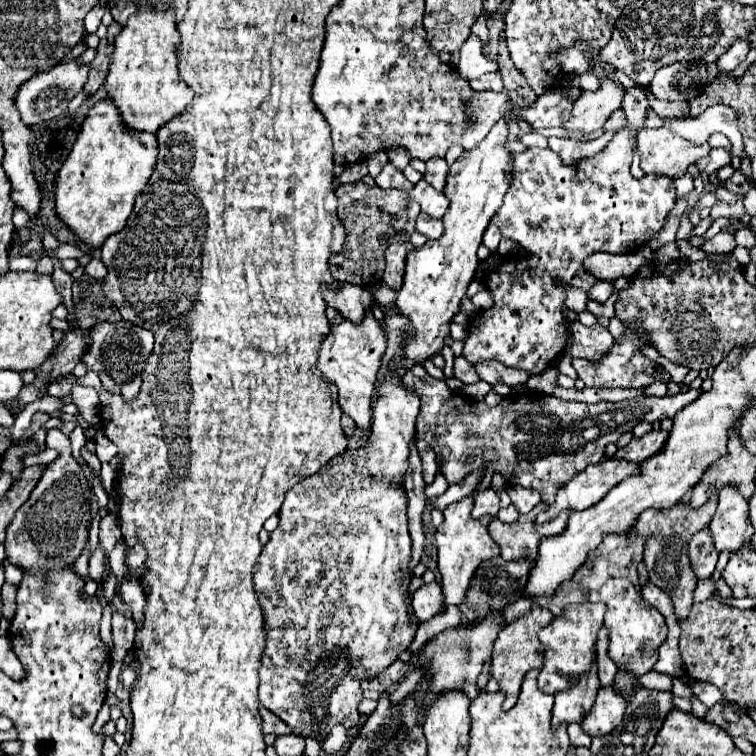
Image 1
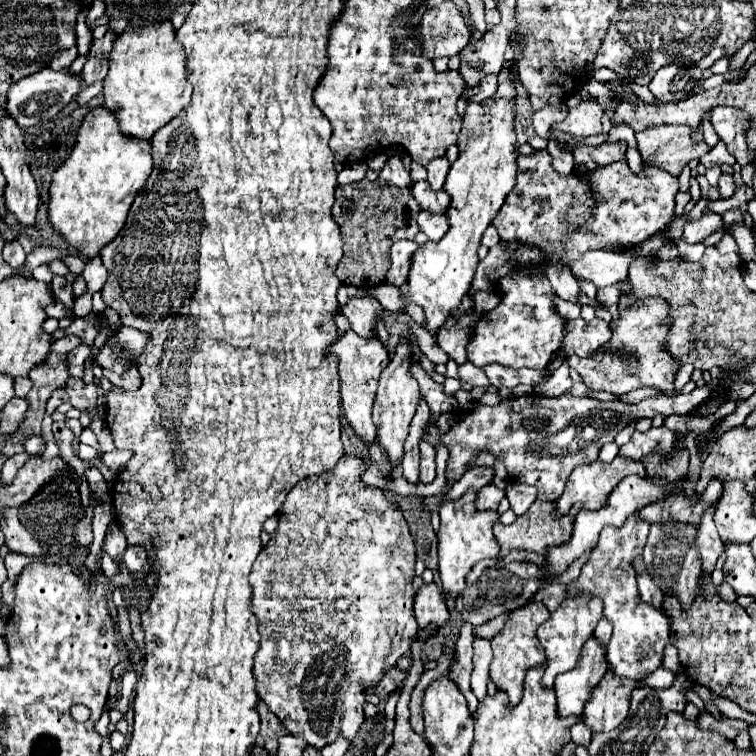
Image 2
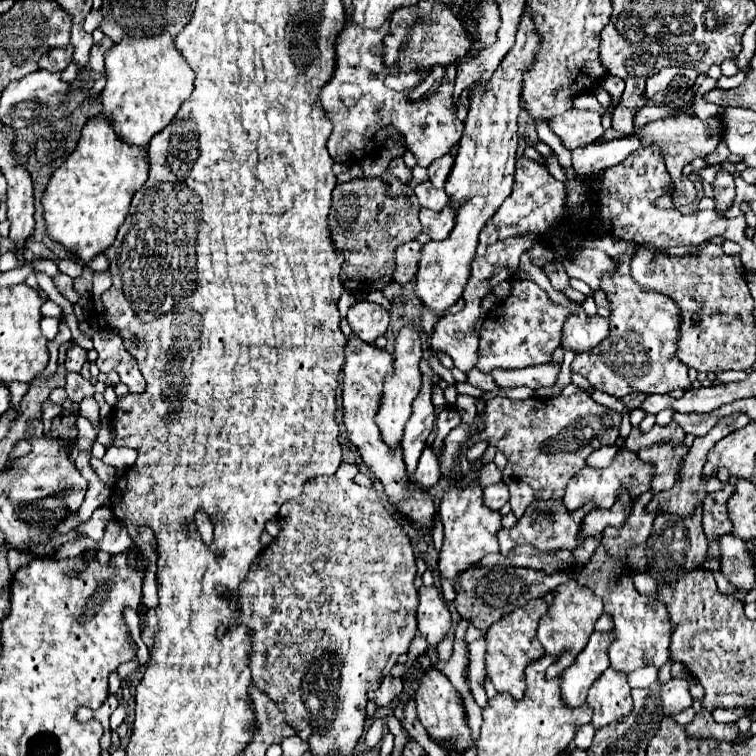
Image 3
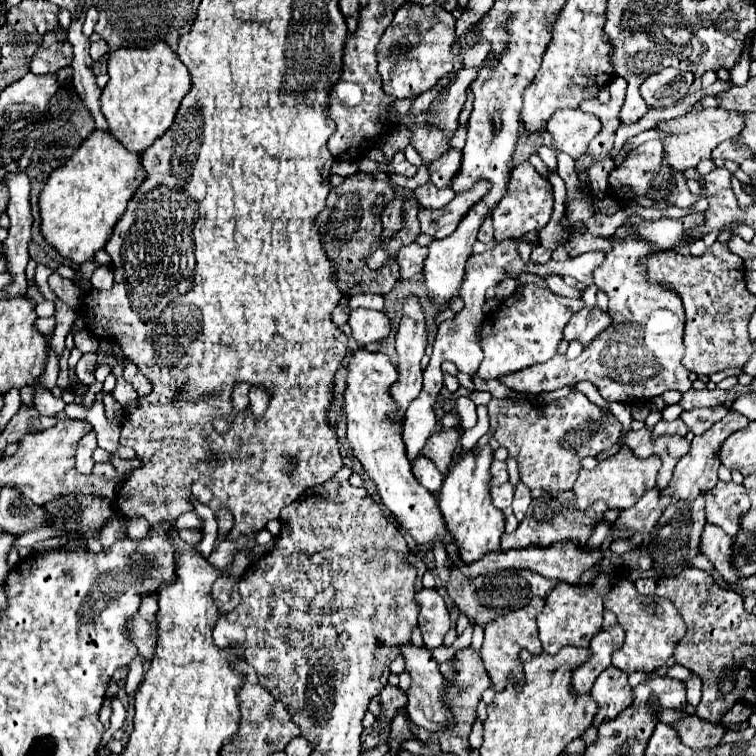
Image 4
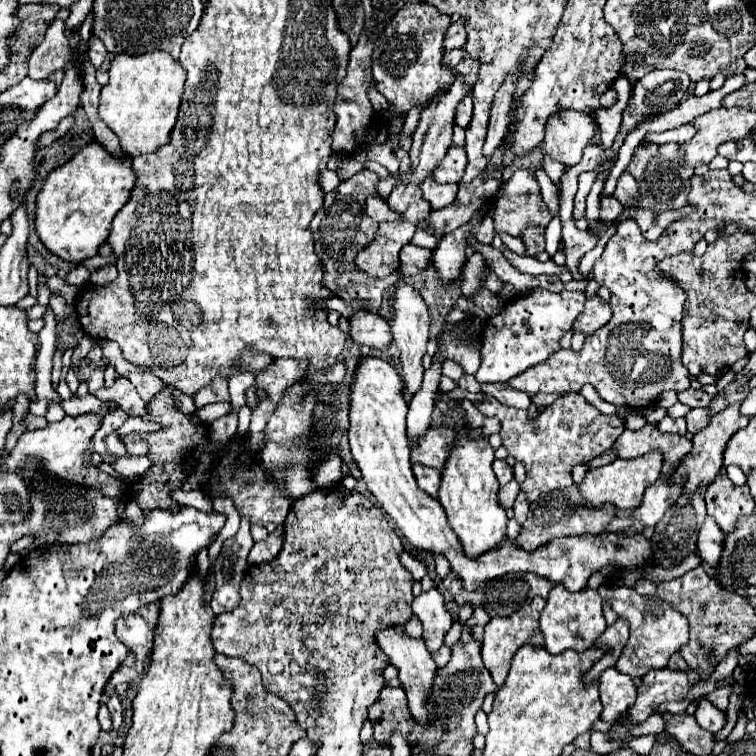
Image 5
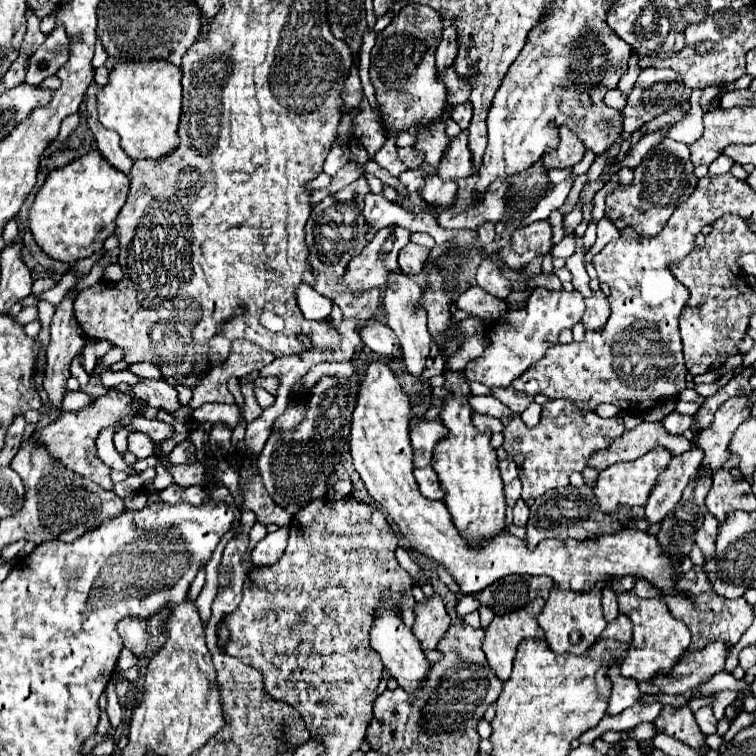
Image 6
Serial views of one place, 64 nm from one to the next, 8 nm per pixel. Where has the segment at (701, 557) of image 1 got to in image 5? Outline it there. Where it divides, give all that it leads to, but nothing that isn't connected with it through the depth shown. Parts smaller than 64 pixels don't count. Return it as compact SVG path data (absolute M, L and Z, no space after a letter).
M724 474L708 486L706 490L706 506L708 516L712 516L724 534L734 532L740 516L748 516L754 512L754 500L748 492L748 486L736 486Z

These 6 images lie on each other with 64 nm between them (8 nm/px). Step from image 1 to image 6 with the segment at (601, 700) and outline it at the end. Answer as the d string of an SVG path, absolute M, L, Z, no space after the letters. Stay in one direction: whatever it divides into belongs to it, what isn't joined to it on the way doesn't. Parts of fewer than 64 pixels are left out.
M612 666L608 670L608 678L612 682L612 690L608 696L608 716L616 716L620 714L624 708L630 708L632 704L636 704L640 700L640 690L638 690L638 682L634 678L626 678L620 674L618 666Z

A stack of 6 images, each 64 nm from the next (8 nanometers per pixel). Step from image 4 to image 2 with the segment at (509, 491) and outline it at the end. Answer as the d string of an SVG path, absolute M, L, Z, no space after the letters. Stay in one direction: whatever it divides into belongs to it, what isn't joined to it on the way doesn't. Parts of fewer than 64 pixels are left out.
M492 484L484 486L484 488L478 490L476 494L478 494L478 498L476 498L476 508L478 508L478 510L498 510L500 500L504 498L504 492L498 490L498 488L492 486Z

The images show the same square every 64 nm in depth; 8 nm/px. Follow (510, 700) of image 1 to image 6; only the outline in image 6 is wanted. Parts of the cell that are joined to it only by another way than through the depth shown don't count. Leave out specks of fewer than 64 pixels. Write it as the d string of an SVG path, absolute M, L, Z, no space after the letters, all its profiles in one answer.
M536 598L522 610L510 612L506 616L494 616L484 636L484 654L494 670L494 674L506 682L510 678L512 660L518 644L524 638L544 638L542 628L538 626L538 614L544 606L542 598Z

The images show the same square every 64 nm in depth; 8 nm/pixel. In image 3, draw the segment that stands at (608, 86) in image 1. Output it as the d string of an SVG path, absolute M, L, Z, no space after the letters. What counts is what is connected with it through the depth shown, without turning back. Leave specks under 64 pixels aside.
M568 110L562 116L550 120L550 128L556 136L562 138L568 150L586 146L604 134L600 124L600 114L594 110Z

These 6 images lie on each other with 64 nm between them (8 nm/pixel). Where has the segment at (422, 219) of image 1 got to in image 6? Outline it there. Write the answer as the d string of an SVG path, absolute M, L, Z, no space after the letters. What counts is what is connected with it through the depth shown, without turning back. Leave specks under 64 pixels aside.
M474 174L474 176L462 178L462 182L456 182L458 184L458 198L456 198L454 206L448 206L446 210L442 210L436 216L436 222L442 228L476 230L482 222L496 224L504 216L508 216L506 202L504 202L504 194L508 192L506 182L504 180L492 182L486 188L486 192L482 194L482 198L478 198L474 192L476 180L478 180L478 176Z

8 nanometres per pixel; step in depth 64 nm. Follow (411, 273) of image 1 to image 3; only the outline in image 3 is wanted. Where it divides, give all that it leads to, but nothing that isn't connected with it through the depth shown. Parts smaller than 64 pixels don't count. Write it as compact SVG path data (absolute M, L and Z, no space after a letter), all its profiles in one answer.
M524 14L518 26L516 42L506 54L494 76L484 84L474 84L470 110L464 122L462 142L454 168L446 180L446 194L450 194L450 204L454 206L456 224L448 238L440 242L428 242L420 250L418 272L414 276L414 296L430 308L436 316L442 316L450 306L454 306L470 280L470 264L476 258L478 234L486 222L496 214L506 196L510 196L514 186L514 164L516 164L516 146L518 146L518 126L516 118L520 113L520 92L522 92L522 74L534 60L538 50L538 34L534 24Z

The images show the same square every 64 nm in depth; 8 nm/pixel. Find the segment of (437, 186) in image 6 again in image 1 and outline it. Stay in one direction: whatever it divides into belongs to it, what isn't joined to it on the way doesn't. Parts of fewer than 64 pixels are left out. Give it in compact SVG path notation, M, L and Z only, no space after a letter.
M420 180L412 188L410 196L422 206L422 212L430 214L432 218L442 218L448 210L448 198L444 196L444 192L434 190L426 180Z

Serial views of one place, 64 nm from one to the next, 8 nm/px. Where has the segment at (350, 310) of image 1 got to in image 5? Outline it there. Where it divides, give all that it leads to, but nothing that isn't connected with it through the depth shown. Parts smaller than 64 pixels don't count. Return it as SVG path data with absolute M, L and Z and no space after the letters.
M358 310L350 318L350 334L356 344L370 348L386 348L392 342L390 324L376 312Z

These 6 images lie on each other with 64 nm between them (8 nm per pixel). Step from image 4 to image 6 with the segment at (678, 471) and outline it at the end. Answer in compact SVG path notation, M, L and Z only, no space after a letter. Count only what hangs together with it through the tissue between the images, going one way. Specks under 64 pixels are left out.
M730 398L718 408L714 422L708 428L700 430L694 440L696 448L704 452L704 460L698 472L706 472L706 470L714 472L724 466L724 462L728 460L726 446L730 444L736 428L746 418L750 418L750 410L746 408L746 398Z

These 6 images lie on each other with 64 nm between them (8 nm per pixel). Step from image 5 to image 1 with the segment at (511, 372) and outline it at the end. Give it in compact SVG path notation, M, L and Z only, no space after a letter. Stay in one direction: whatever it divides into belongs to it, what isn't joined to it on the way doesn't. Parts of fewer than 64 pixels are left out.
M640 86L628 88L620 108L626 114L628 126L616 130L614 138L602 152L572 166L564 166L560 156L550 148L528 148L520 154L512 154L512 182L504 196L504 204L494 214L492 222L502 230L502 236L516 240L526 256L504 258L506 262L500 262L498 268L486 278L484 284L492 294L494 304L490 310L478 312L476 320L472 320L468 326L470 332L464 340L462 354L472 364L482 360L498 360L510 368L526 370L530 374L540 374L550 368L550 362L554 364L556 354L560 354L568 344L568 320L564 314L566 290L584 288L588 292L588 288L592 288L588 280L584 282L584 276L594 276L584 268L584 260L596 252L628 254L640 244L648 242L664 226L664 220L676 202L672 178L656 178L648 174L636 180L630 174L636 136L644 128L650 110L648 90Z

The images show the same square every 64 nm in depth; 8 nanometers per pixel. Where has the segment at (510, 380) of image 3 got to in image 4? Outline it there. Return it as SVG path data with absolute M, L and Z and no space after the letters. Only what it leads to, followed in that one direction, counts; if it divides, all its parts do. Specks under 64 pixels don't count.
M618 228L614 236L620 238L622 244L614 244L612 250L606 252L604 266L594 270L594 284L608 294L608 306L610 312L614 312L614 322L576 360L566 360L566 356L556 354L544 364L534 364L526 370L500 376L498 380L504 386L528 394L540 394L588 380L598 388L602 398L616 402L646 402L666 390L690 390L690 372L680 362L684 354L682 332L686 320L682 302L676 294L672 294L672 290L646 282L642 274L644 270L638 268L638 258L656 250L644 242L626 238L622 228Z

